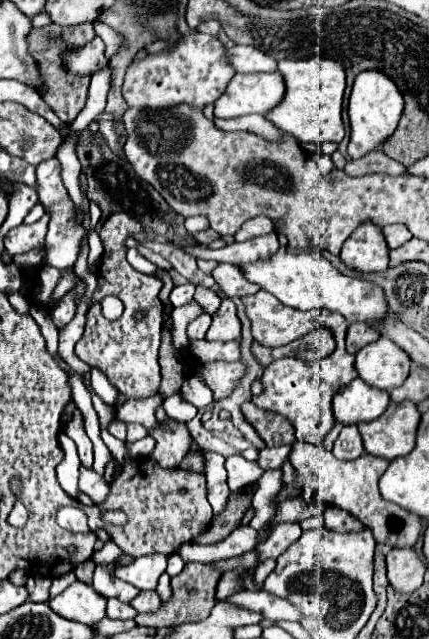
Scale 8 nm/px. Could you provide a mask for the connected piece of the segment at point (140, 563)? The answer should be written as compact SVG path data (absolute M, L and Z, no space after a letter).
M151 554L141 556L127 566L115 566L115 578L133 584L139 590L155 590L159 576L165 572L165 568L167 568L167 556Z

